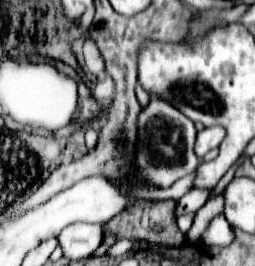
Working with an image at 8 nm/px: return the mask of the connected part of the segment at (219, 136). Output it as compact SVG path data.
M218 125L206 127L206 129L198 131L198 137L196 137L196 155L202 159L210 149L214 149L214 147L218 147L222 143L224 135L226 135L224 127L218 127Z

